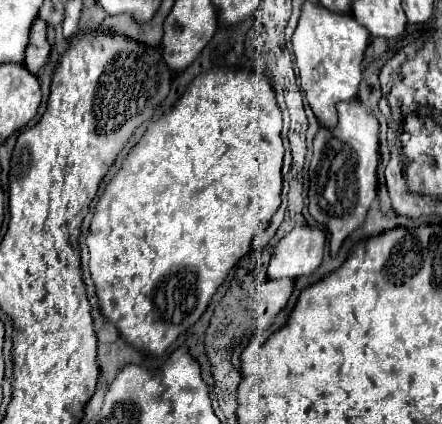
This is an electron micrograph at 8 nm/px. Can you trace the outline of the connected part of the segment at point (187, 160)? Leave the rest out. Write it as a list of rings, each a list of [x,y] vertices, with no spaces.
[[[214,68],[209,72],[199,74],[191,82],[187,92],[177,100],[175,108],[145,130],[143,138],[133,146],[133,150],[125,158],[121,170],[105,186],[105,192],[95,206],[95,214],[93,214],[93,220],[89,226],[89,234],[87,234],[89,272],[95,282],[99,308],[101,308],[103,318],[107,322],[113,322],[115,328],[119,330],[119,334],[131,346],[135,346],[141,352],[161,356],[179,338],[181,332],[185,332],[189,326],[193,326],[201,318],[201,314],[209,306],[211,296],[223,284],[229,270],[249,252],[253,238],[269,226],[273,214],[277,212],[277,208],[281,204],[281,166],[283,166],[281,128],[283,128],[283,116],[277,106],[275,92],[273,92],[268,78],[253,71],[235,69],[234,72],[229,68]]]

